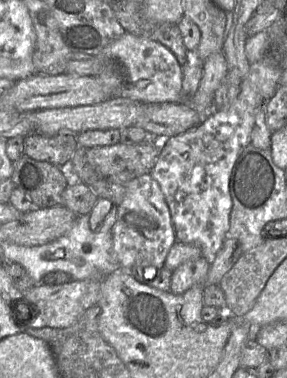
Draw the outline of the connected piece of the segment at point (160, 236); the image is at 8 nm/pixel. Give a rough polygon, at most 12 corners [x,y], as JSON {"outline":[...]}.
{"outline":[[128,181],[112,244],[119,267],[152,280],[177,241],[157,181]]}

